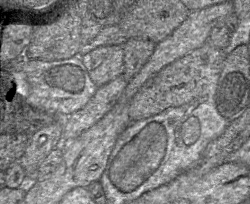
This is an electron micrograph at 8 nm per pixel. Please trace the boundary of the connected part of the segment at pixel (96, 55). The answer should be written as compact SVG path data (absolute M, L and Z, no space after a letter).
M122 45L100 46L82 55L81 61L97 87L122 76L124 72Z

